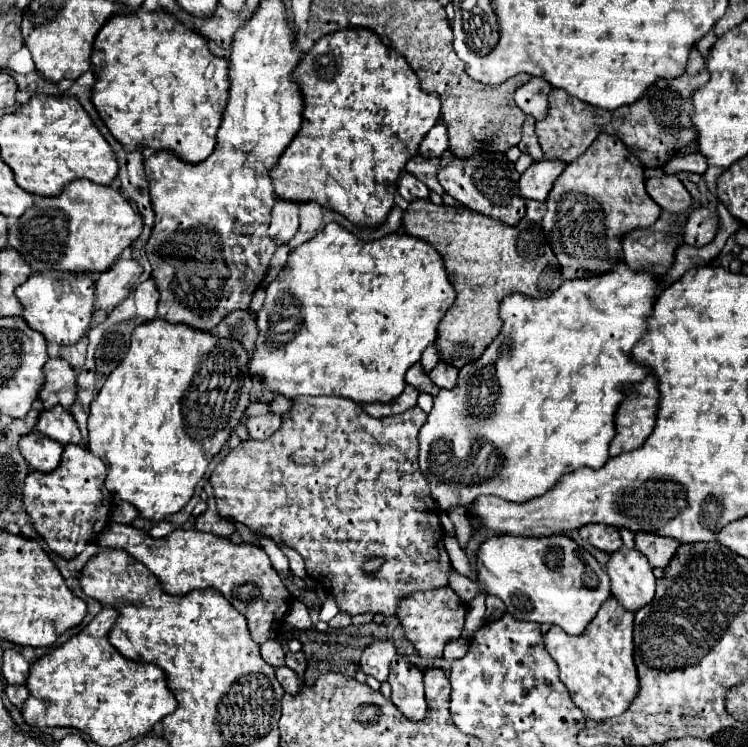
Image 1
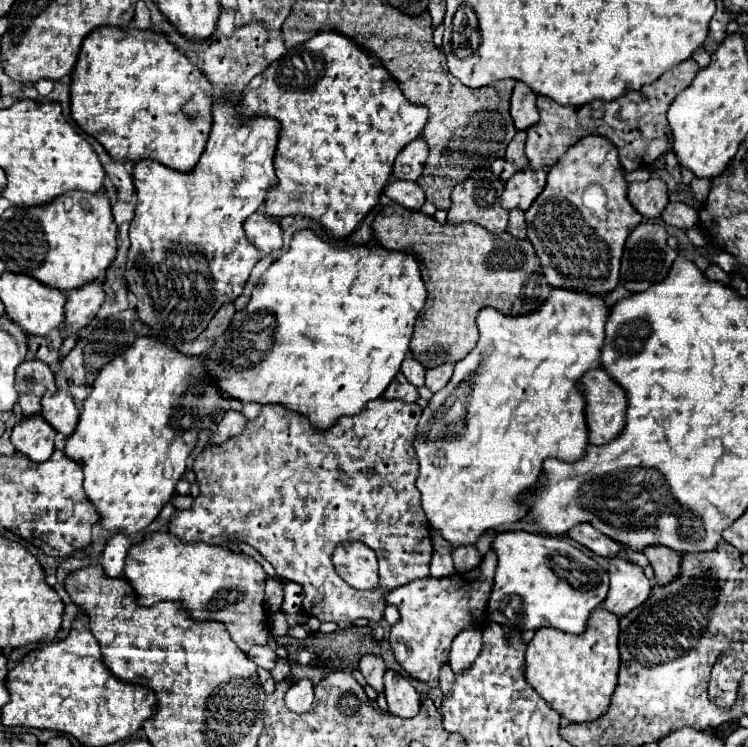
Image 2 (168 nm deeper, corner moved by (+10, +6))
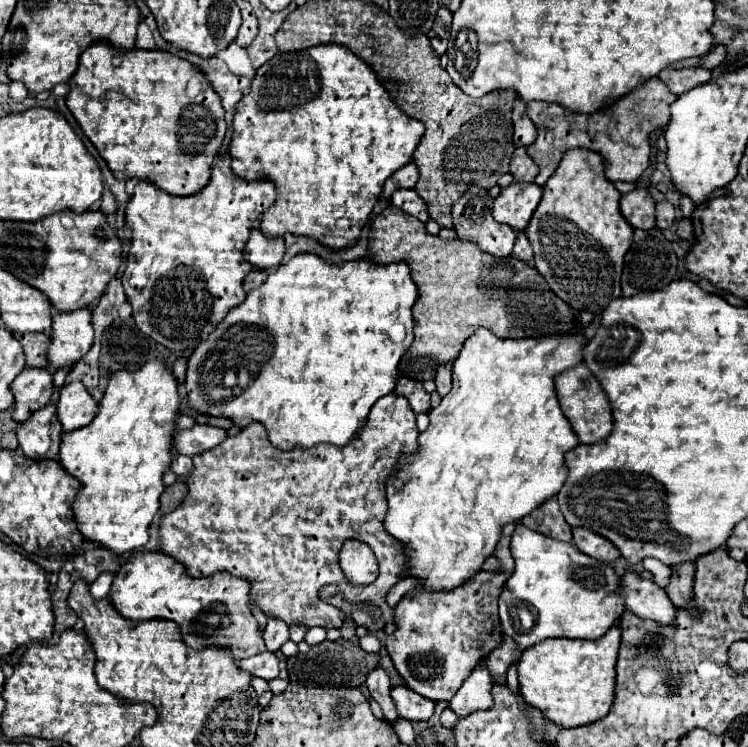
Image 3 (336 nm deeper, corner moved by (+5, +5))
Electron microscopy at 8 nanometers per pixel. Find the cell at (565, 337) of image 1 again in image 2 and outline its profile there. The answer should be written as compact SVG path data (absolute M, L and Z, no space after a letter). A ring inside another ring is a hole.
M552 289L546 303L530 315L506 317L496 309L482 309L478 313L478 343L454 365L450 383L428 401L428 407L418 423L420 433L414 443L420 463L416 487L420 491L428 527L442 535L450 549L474 545L484 531L524 519L528 509L518 499L540 485L538 479L546 457L560 457L564 461L578 461L578 457L582 457L588 445L588 427L578 379L582 373L600 367L598 359L604 343L604 323L608 313L610 311L604 307L604 297L582 297L582 293L566 293L566 289ZM464 381L472 383L464 429L460 433L442 435L442 423L434 421L434 417L452 391Z

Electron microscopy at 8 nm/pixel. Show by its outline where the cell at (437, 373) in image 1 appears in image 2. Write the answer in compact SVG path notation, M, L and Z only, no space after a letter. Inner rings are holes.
M438 365L434 369L426 371L426 387L430 391L440 391L452 377L452 365Z

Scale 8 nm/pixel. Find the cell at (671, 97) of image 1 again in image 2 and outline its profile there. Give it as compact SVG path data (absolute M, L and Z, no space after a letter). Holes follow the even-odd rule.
M686 59L680 65L668 69L654 83L642 87L640 91L626 93L624 97L610 103L592 101L586 105L562 107L550 101L548 97L538 97L536 107L540 113L540 121L534 127L530 127L526 139L526 155L530 159L530 167L532 169L552 167L560 159L560 155L568 151L570 145L574 145L578 139L586 135L608 137L612 145L618 149L620 165L624 171L636 171L648 167L652 161L656 161L660 155L668 151L666 109L670 107L674 97L690 85L696 73L698 73L698 63L694 59Z

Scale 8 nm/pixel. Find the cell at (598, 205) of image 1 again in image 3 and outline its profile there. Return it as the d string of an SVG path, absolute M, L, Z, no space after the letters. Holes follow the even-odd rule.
M583 148L567 150L555 174L545 182L543 198L533 218L529 220L529 226L525 228L525 234L535 250L535 258L537 258L535 268L541 272L541 276L551 286L551 290L559 298L563 298L571 308L589 310L593 314L603 312L613 298L621 296L623 258L633 238L633 228L623 218L619 208L621 192L613 186L611 180L607 180L603 166L605 166L603 156L595 150L583 150Z

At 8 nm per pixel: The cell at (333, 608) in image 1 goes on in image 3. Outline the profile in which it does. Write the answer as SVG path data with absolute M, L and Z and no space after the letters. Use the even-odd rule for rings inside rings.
M315 626L315 628L309 628L309 632L307 632L307 636L305 636L305 642L310 646L313 646L319 644L319 642L323 642L325 636L327 636L327 628Z

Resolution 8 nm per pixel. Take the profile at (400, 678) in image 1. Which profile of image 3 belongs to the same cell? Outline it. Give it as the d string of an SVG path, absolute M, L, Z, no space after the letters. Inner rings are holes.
M395 686L391 690L391 698L397 706L397 712L401 718L415 722L415 720L429 720L433 714L433 700L427 700L419 694L415 694L411 688L407 686Z

